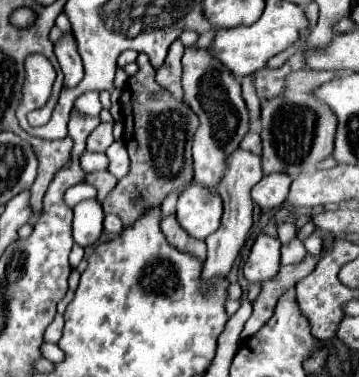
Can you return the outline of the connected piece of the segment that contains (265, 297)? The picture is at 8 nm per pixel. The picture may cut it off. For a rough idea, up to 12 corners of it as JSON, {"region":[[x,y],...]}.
{"region":[[320,257],[280,267],[262,283],[242,339],[254,335],[274,311],[282,293],[310,275]]}

